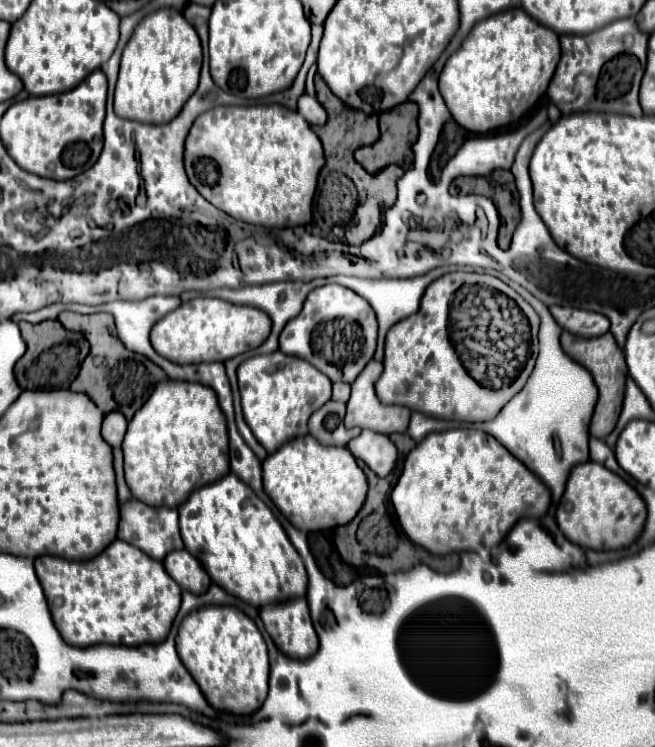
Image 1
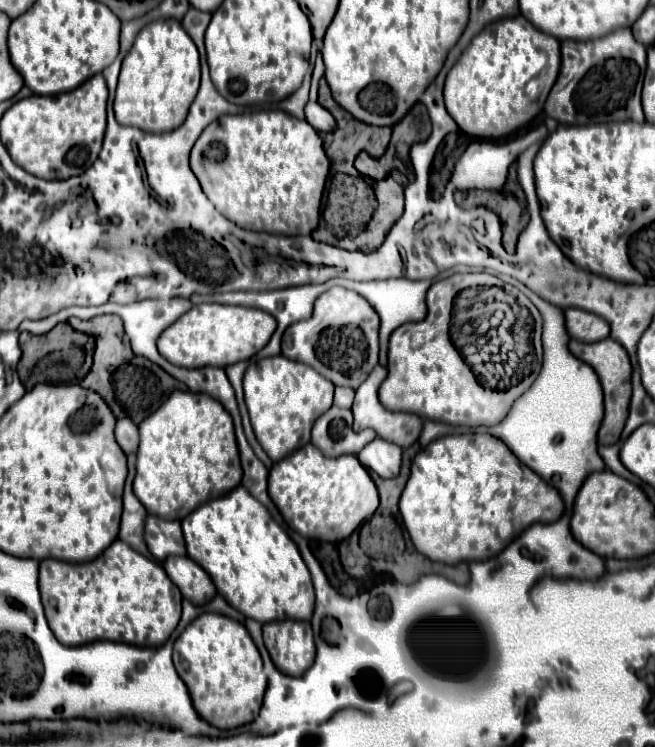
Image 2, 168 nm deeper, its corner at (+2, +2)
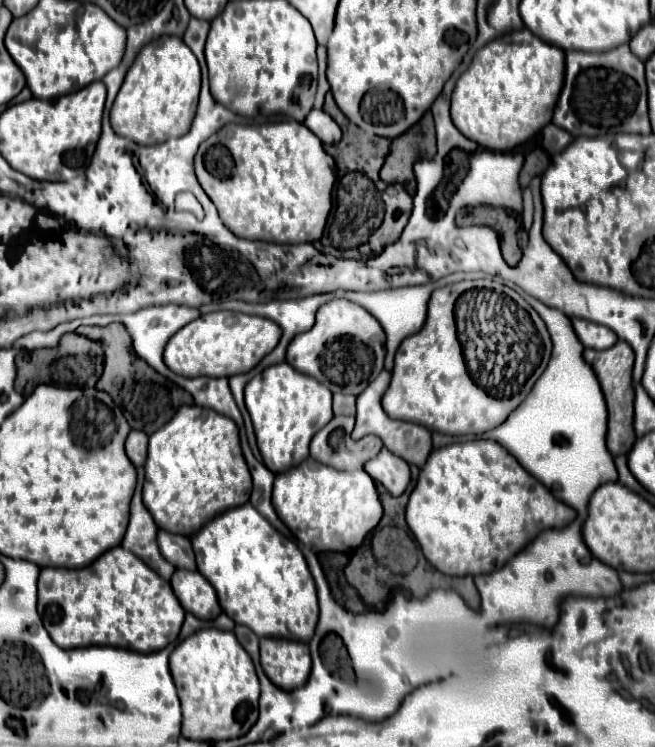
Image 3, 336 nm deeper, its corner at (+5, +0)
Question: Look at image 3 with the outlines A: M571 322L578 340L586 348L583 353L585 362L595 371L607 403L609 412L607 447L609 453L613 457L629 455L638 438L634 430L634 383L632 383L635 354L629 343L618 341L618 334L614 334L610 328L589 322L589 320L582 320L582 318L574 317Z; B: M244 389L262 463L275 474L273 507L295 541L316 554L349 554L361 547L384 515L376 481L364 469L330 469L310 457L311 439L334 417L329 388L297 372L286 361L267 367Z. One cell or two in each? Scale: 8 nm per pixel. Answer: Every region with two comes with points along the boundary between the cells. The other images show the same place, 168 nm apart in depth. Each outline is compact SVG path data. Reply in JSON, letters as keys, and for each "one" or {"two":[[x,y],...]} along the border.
{"A":{"two":[[618,341],[608,348],[586,349]]},"B":{"two":[[309,457],[292,466],[275,475]]}}

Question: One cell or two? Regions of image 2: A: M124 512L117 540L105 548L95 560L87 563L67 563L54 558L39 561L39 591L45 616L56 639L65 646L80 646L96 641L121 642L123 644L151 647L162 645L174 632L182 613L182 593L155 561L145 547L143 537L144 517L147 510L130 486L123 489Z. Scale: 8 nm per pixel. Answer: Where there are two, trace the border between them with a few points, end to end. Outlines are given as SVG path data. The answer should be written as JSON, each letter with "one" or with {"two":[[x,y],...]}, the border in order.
{"A":{"two":[[117,539],[121,539],[152,559]]}}

